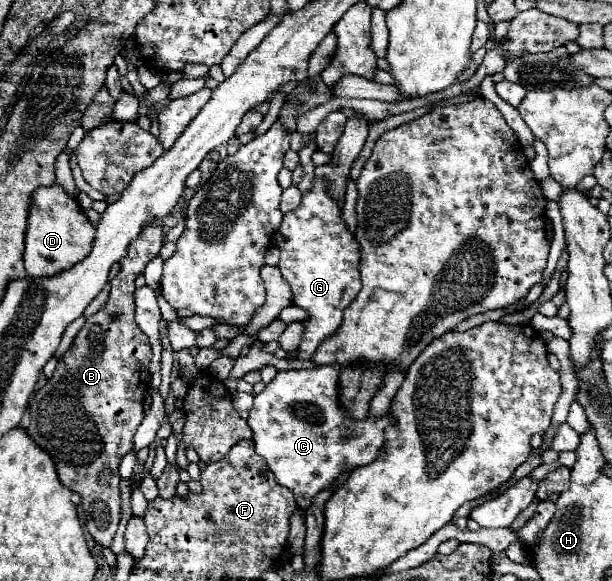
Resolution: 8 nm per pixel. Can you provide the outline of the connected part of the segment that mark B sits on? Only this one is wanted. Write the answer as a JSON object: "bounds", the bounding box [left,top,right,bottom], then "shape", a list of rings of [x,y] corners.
{"bounds":[29,223,163,547],"shape":[[[151,223],[135,243],[129,245],[129,253],[119,261],[121,271],[115,279],[111,279],[111,295],[101,311],[91,315],[83,329],[77,333],[71,347],[63,353],[57,363],[57,369],[51,379],[31,397],[31,425],[29,435],[51,453],[57,465],[59,481],[81,495],[81,505],[87,515],[87,531],[101,547],[111,547],[113,535],[119,525],[119,463],[127,451],[133,449],[133,437],[143,421],[143,399],[151,385],[149,361],[151,361],[151,345],[139,325],[135,325],[135,277],[143,273],[145,265],[159,253],[163,245],[163,225]]]}

